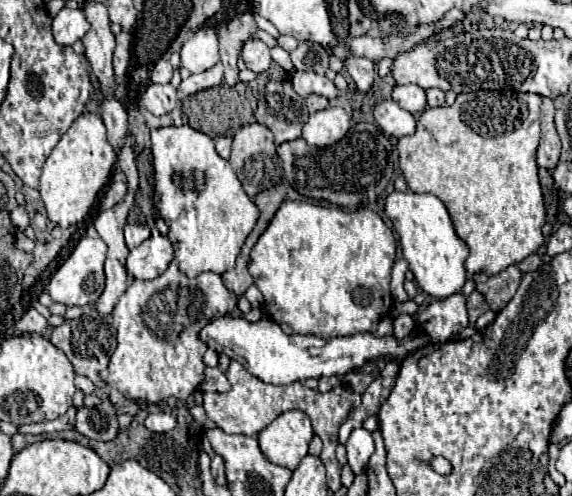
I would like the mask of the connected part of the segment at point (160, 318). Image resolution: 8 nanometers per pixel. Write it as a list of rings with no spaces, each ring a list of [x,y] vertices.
[[[172,261],[170,267],[152,281],[134,281],[124,295],[120,297],[118,305],[114,307],[114,325],[116,325],[116,351],[110,357],[110,363],[106,371],[102,371],[102,379],[112,389],[120,391],[126,399],[134,401],[146,401],[146,403],[160,403],[168,397],[186,399],[192,395],[200,383],[204,381],[204,369],[202,357],[206,353],[206,343],[200,341],[200,329],[212,323],[218,317],[232,315],[236,309],[236,297],[226,289],[222,283],[222,277],[216,273],[202,273],[194,279],[186,277],[178,265]]]

